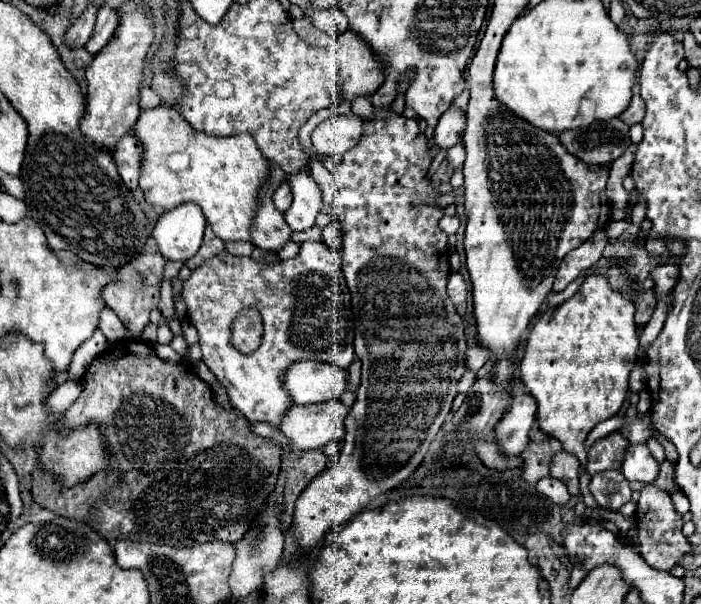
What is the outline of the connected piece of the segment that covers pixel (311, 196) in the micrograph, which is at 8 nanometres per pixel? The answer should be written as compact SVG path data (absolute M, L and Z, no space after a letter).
M306 170L288 176L294 200L284 212L284 218L292 230L308 230L314 226L322 208L322 194Z

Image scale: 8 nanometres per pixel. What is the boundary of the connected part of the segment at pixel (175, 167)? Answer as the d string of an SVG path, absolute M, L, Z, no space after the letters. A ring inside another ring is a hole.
M158 106L158 108L146 108L140 112L140 118L134 126L134 132L138 140L144 146L142 156L142 172L140 172L140 188L144 192L146 202L154 206L162 206L164 210L172 210L184 202L196 202L208 224L214 228L214 234L222 242L250 242L250 230L252 230L252 218L256 210L260 208L260 192L268 180L270 172L270 160L258 152L258 146L254 144L254 138L250 136L228 136L228 138L216 138L206 136L198 130L194 130L182 116L178 116L176 108L172 106Z

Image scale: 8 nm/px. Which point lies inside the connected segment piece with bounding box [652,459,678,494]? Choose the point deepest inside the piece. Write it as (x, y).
(665, 481)

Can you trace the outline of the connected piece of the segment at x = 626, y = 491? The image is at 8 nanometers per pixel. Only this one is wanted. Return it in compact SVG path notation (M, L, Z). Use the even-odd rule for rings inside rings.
M606 470L606 472L594 474L590 482L590 490L600 508L614 510L614 512L620 510L632 498L628 480L618 470Z

